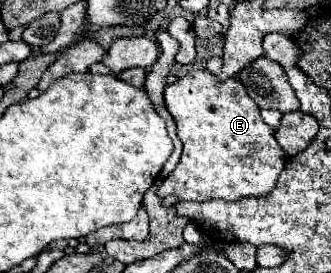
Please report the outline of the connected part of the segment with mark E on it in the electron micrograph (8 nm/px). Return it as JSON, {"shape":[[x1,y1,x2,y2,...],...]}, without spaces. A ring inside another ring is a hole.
{"shape":[[191,70,175,84,165,88,165,106,177,122,177,136,183,142,183,154,177,168,161,182,161,196,177,196,187,202,205,200,239,200,245,196,267,196,285,166,285,152,273,136,273,128,267,126,259,114,259,106,247,96,245,86,237,78,219,82,207,70]]}

